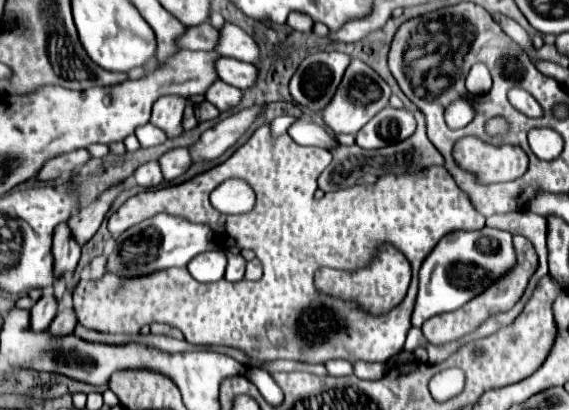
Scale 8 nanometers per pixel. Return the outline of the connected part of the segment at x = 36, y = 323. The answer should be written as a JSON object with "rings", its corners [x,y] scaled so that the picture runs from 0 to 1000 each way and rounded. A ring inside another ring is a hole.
{"rings":[[[79,715],[54,754],[54,807],[69,812],[69,807],[79,807],[90,788],[90,778],[97,773],[100,763],[100,749],[104,739],[97,734],[97,724],[90,715]]]}

